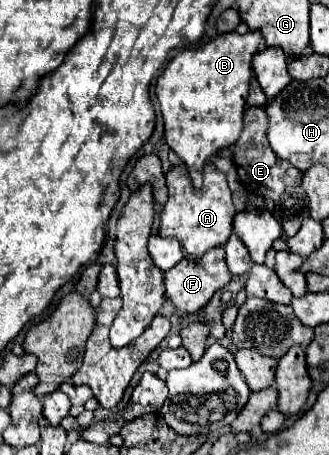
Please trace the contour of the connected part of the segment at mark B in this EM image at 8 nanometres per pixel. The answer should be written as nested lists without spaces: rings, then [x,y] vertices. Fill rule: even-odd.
[[[237,32],[219,34],[216,38],[197,49],[185,49],[165,68],[165,72],[157,78],[155,94],[161,104],[163,114],[163,126],[165,126],[165,142],[169,148],[181,158],[185,164],[191,184],[195,188],[201,188],[203,182],[203,164],[217,154],[221,148],[227,148],[237,142],[237,136],[241,136],[241,118],[249,94],[249,80],[251,80],[251,60],[257,52],[257,34],[249,32],[245,36]]]

